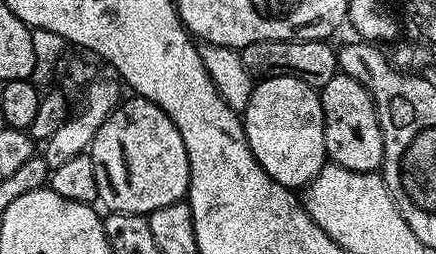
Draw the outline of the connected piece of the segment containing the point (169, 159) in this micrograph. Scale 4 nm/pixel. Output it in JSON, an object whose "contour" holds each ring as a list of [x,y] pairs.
{"contour":[[[136,94],[122,99],[117,105],[116,110],[109,115],[103,122],[103,126],[99,126],[99,130],[95,134],[93,143],[89,145],[87,154],[91,158],[91,162],[95,162],[95,186],[97,187],[98,201],[103,205],[106,204],[106,209],[109,212],[140,212],[148,214],[159,210],[159,206],[171,206],[172,204],[180,204],[186,199],[189,190],[189,163],[187,162],[187,146],[183,146],[183,137],[180,136],[179,130],[175,126],[175,122],[171,122],[171,118],[167,118],[167,114],[163,114],[163,110],[159,110],[159,106],[155,106],[155,102],[151,102],[147,98]]]}

